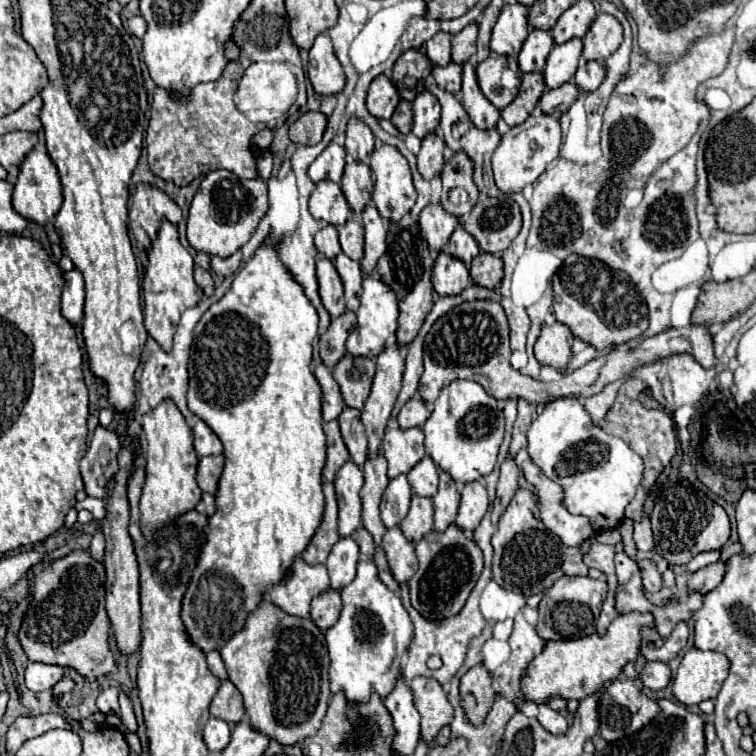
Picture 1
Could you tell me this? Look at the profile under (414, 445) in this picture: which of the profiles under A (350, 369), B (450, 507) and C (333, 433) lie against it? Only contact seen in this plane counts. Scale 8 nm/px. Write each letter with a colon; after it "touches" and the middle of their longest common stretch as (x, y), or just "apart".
A: apart
B: apart
C: apart

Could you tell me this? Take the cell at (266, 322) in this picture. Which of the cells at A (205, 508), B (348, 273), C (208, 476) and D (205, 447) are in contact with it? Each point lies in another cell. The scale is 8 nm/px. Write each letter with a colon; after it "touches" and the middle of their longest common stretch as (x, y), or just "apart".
A: touches (215, 507)
B: apart
C: touches (221, 474)
D: touches (214, 433)

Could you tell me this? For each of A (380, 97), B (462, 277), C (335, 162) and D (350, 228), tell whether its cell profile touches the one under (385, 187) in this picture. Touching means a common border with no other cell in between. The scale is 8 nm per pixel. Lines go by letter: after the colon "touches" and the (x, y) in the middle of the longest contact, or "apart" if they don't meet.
A: apart
B: apart
C: apart
D: apart

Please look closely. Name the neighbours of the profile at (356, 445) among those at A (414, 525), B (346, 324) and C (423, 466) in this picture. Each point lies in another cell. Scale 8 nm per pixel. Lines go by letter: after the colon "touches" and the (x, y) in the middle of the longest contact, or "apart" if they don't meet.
A: apart
B: apart
C: apart

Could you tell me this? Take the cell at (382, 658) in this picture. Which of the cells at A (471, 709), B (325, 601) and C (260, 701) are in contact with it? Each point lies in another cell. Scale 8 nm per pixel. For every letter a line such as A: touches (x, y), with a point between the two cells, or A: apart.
A: apart
B: touches (340, 611)
C: touches (329, 662)

